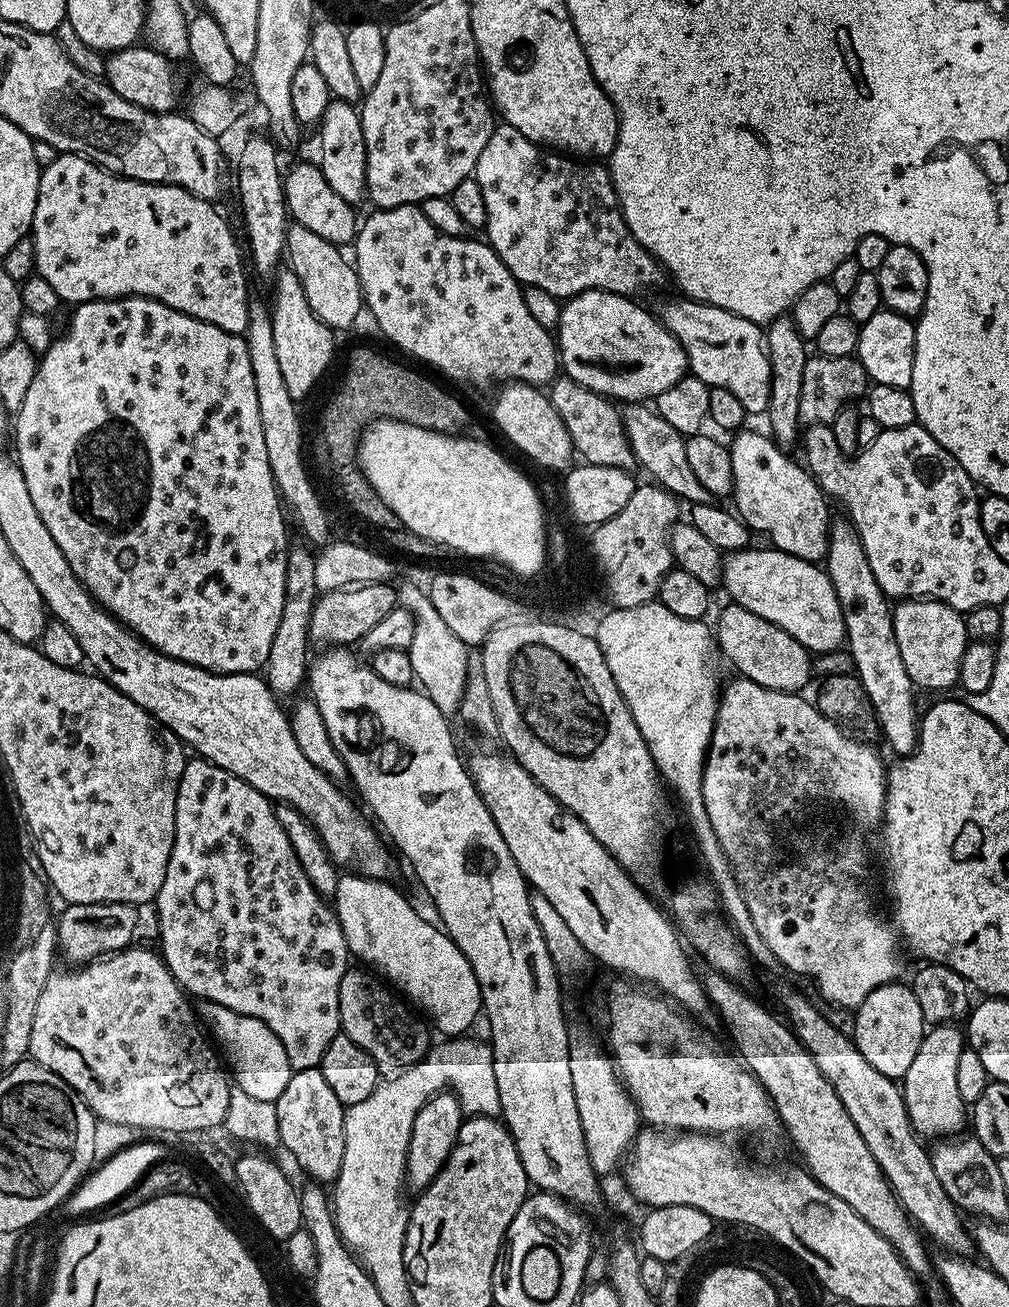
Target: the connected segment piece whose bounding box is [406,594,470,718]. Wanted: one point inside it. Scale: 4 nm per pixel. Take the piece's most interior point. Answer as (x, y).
(439, 659)

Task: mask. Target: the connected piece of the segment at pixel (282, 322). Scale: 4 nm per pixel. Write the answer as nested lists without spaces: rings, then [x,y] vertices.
[[[291,270],[277,271],[274,283],[276,283],[276,289],[272,292],[270,311],[278,367],[282,369],[282,379],[286,382],[286,390],[290,390],[290,398],[303,402],[311,394],[312,387],[323,378],[324,371],[332,364],[334,332],[318,319],[314,310],[310,310],[310,302],[306,302],[302,282],[298,282],[298,274],[294,274]]]

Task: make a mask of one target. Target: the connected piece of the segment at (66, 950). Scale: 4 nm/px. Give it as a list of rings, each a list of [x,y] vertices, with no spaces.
[[[70,904],[63,909],[60,921],[55,921],[56,942],[58,952],[69,960],[69,965],[83,966],[91,961],[111,956],[114,952],[121,952],[129,947],[136,936],[136,912],[137,909],[130,904]]]

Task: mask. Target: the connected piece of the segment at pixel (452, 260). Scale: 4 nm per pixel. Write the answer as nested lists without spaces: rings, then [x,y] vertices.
[[[415,204],[398,206],[397,208],[381,208],[373,211],[373,216],[368,221],[359,225],[354,241],[356,256],[354,255],[354,267],[360,279],[360,291],[364,293],[364,303],[367,311],[372,311],[380,332],[392,344],[397,344],[404,352],[433,364],[440,372],[453,376],[456,380],[469,380],[472,384],[492,384],[495,380],[499,382],[519,382],[522,384],[534,384],[537,386],[551,385],[558,375],[558,344],[553,333],[547,328],[538,326],[538,322],[526,310],[524,301],[524,288],[519,280],[515,280],[510,270],[498,258],[498,254],[492,249],[491,244],[480,240],[468,240],[464,236],[451,236],[442,234],[442,230],[434,230],[426,214]]]

